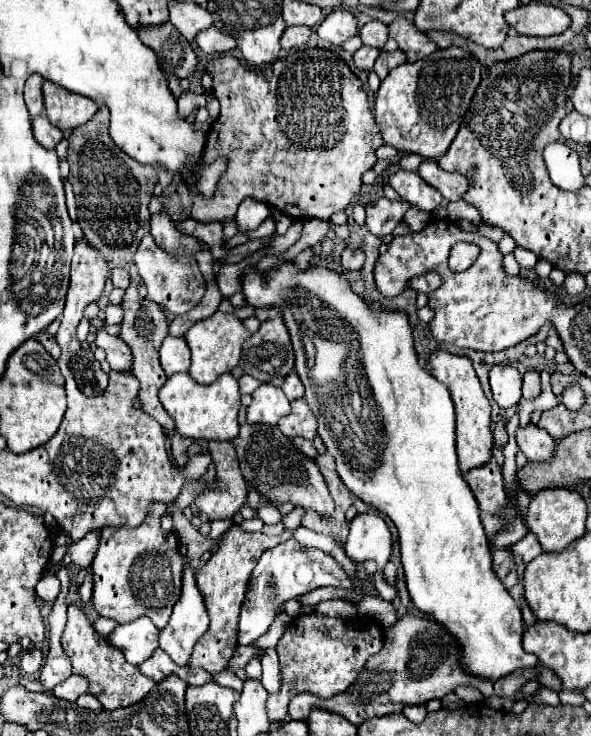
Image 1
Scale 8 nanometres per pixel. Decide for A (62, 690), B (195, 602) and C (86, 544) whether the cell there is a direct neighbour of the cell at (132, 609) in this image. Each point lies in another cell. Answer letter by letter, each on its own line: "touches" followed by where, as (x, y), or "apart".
A: apart
B: touches (180, 593)
C: touches (96, 550)

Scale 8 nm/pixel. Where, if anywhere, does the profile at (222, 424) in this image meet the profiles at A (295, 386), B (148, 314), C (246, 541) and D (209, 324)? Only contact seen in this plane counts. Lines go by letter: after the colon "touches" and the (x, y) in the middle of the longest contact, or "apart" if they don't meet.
A: apart
B: touches (164, 407)
C: apart
D: touches (209, 383)

